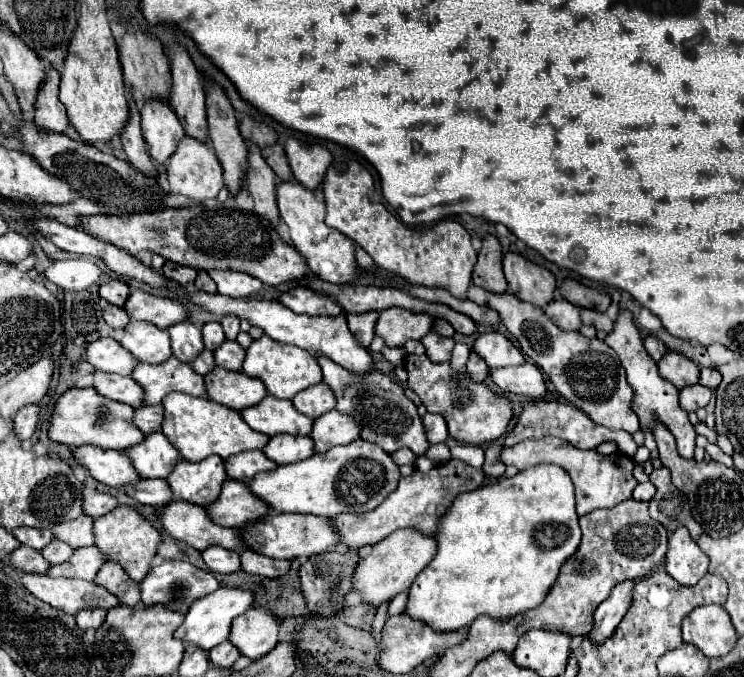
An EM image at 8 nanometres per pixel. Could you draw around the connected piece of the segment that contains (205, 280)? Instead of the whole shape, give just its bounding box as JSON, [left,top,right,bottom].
[195,272,217,294]

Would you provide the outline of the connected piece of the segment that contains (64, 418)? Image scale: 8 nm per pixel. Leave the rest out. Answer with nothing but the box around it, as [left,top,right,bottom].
[49,388,145,450]

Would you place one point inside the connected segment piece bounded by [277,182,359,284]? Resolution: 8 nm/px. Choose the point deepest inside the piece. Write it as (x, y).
(333, 259)

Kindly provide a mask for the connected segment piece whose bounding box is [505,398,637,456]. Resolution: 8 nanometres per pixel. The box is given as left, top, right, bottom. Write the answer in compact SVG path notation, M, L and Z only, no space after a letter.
M537 398L537 400L531 400L523 406L519 418L517 418L517 424L515 428L505 436L505 446L513 446L513 444L519 444L521 440L529 440L529 438L545 438L545 436L555 436L555 438L561 438L561 440L567 440L571 446L575 448L583 448L583 450L589 450L589 448L597 448L601 442L617 442L619 450L633 456L633 452L637 450L637 444L633 442L633 438L627 434L627 432L611 432L607 430L605 426L599 426L595 424L585 412L577 410L575 406L571 404L561 404L561 402L555 402L555 400L545 400L545 398Z

